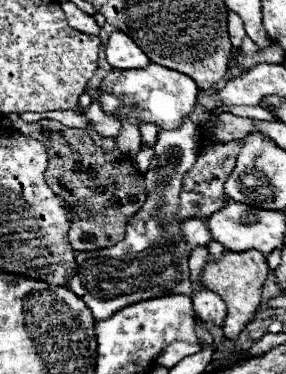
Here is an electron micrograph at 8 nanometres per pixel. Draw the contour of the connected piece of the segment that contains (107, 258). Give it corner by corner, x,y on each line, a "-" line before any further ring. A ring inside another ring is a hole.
188,118
176,130
160,130
154,146
154,158
148,172
144,174
144,188
148,190
146,202
134,216
130,216
124,238
110,248
76,252
76,272
68,278
68,288
86,302
96,322
106,320
118,310
140,300
170,294
192,296
188,244
182,236
182,220
178,218
178,196
182,190
184,174
198,158
198,142
200,128

